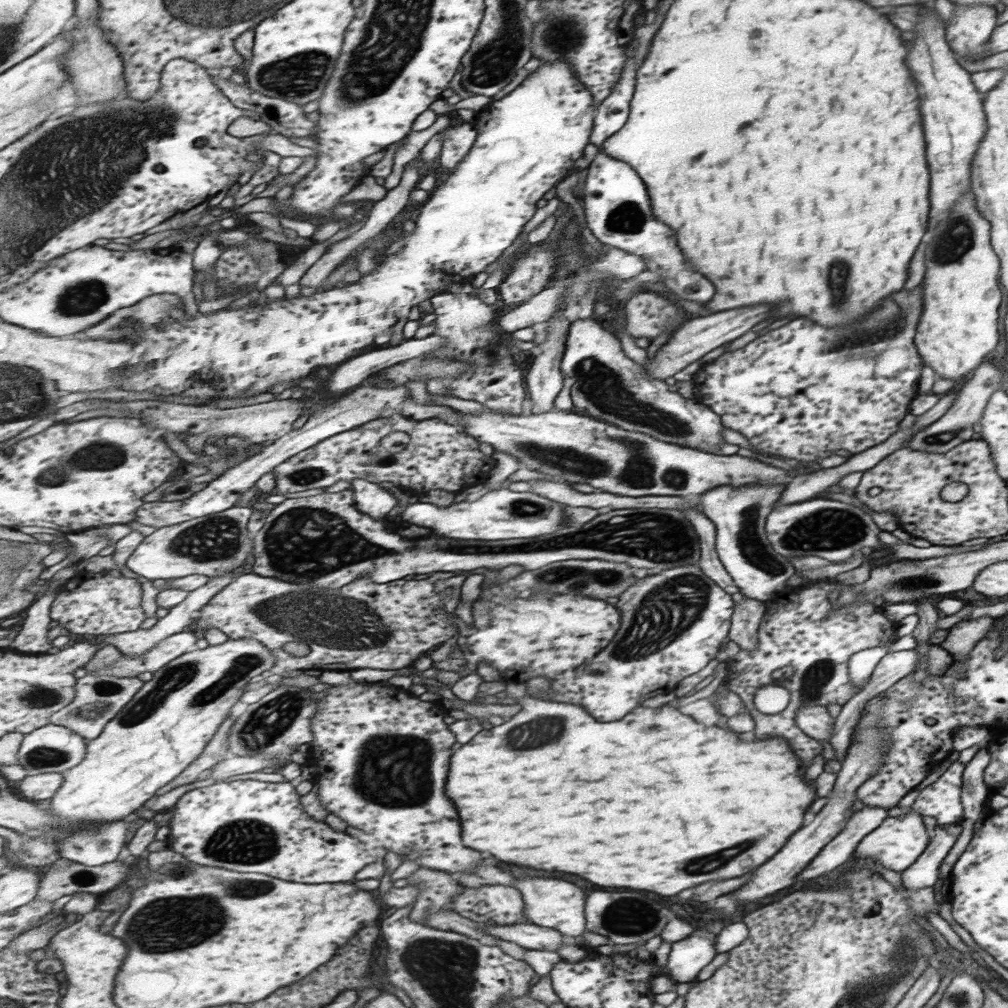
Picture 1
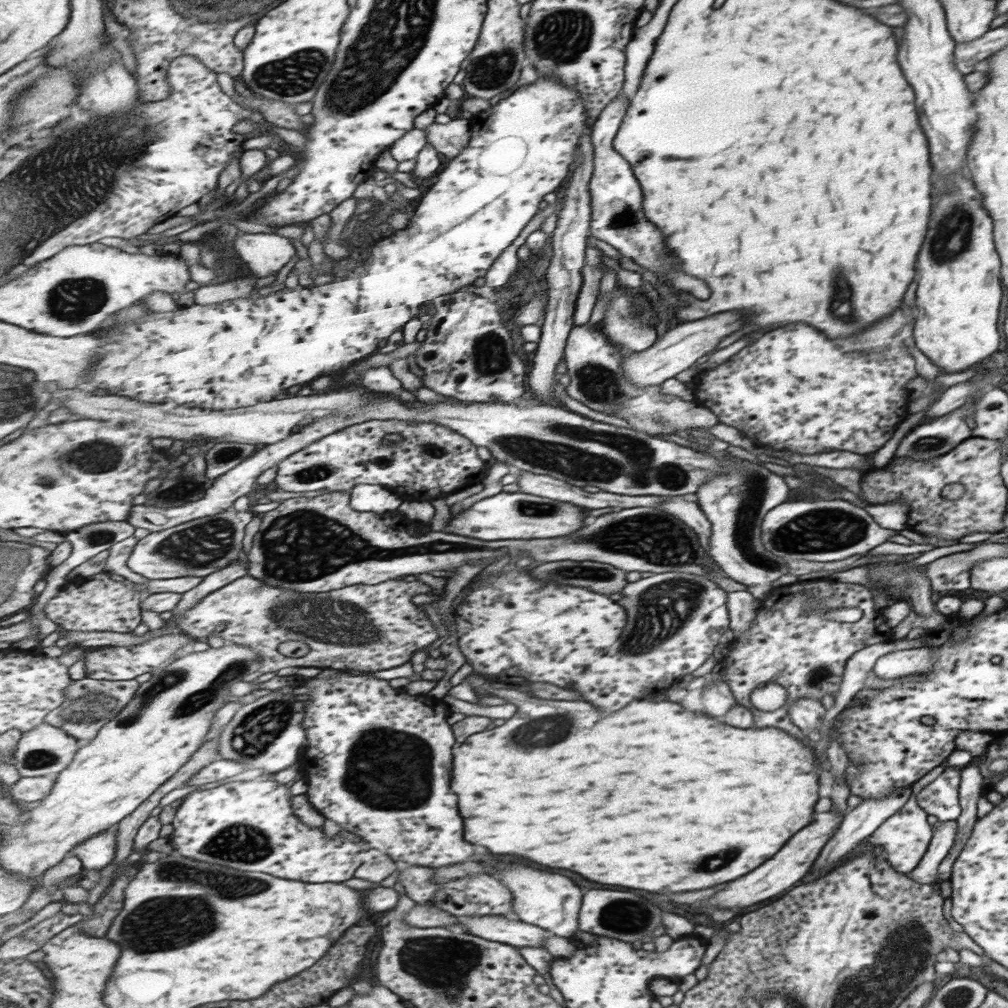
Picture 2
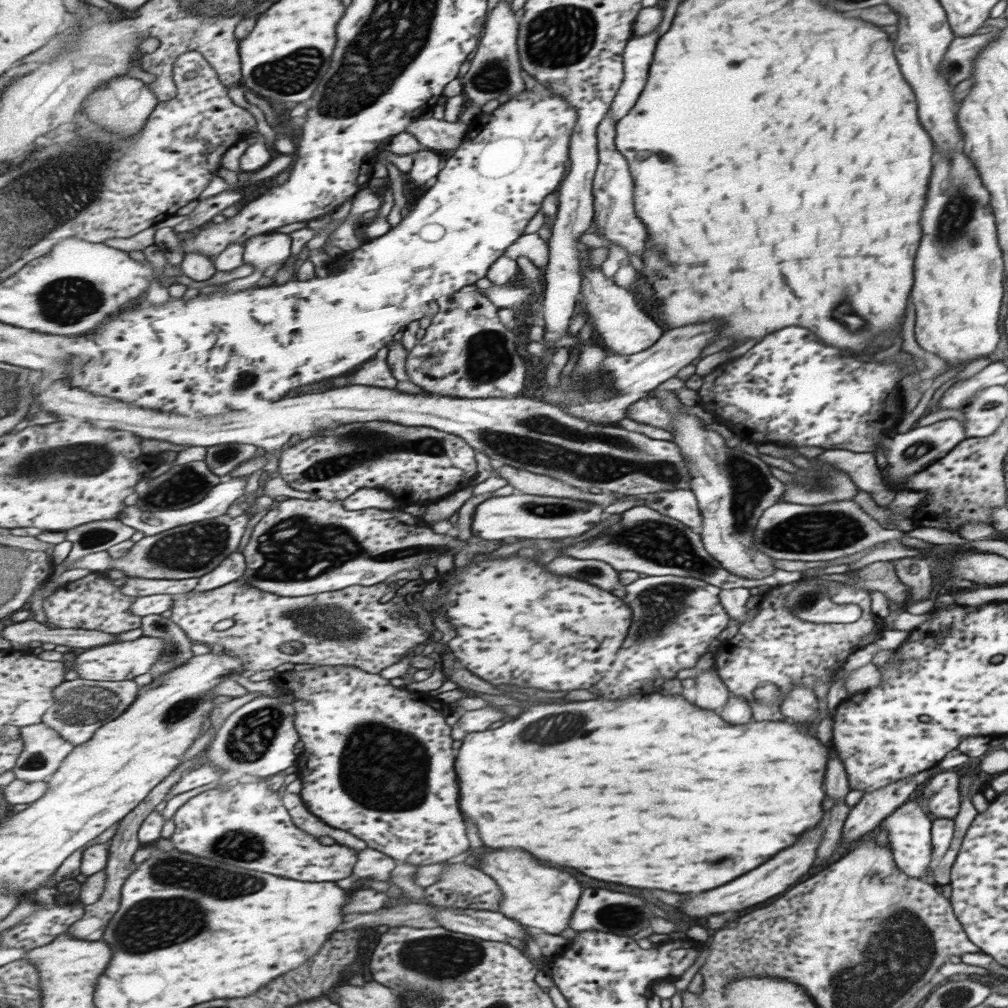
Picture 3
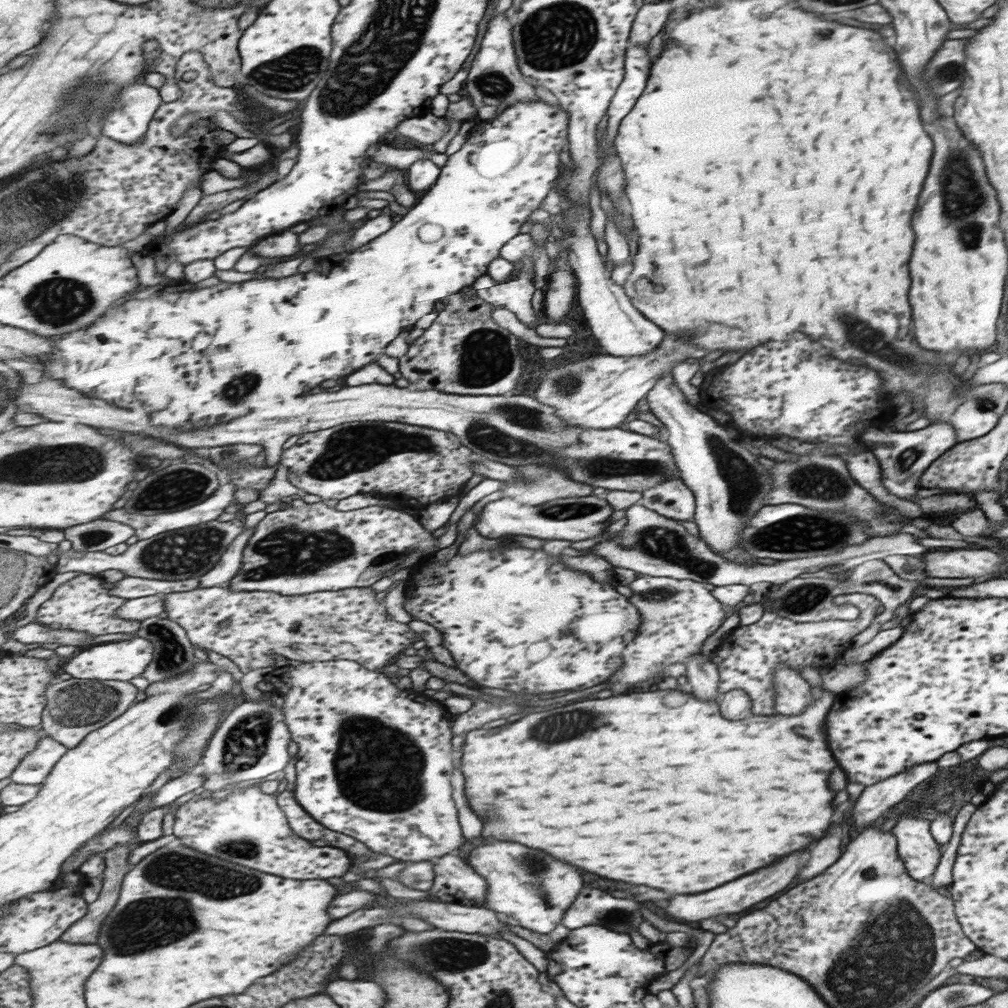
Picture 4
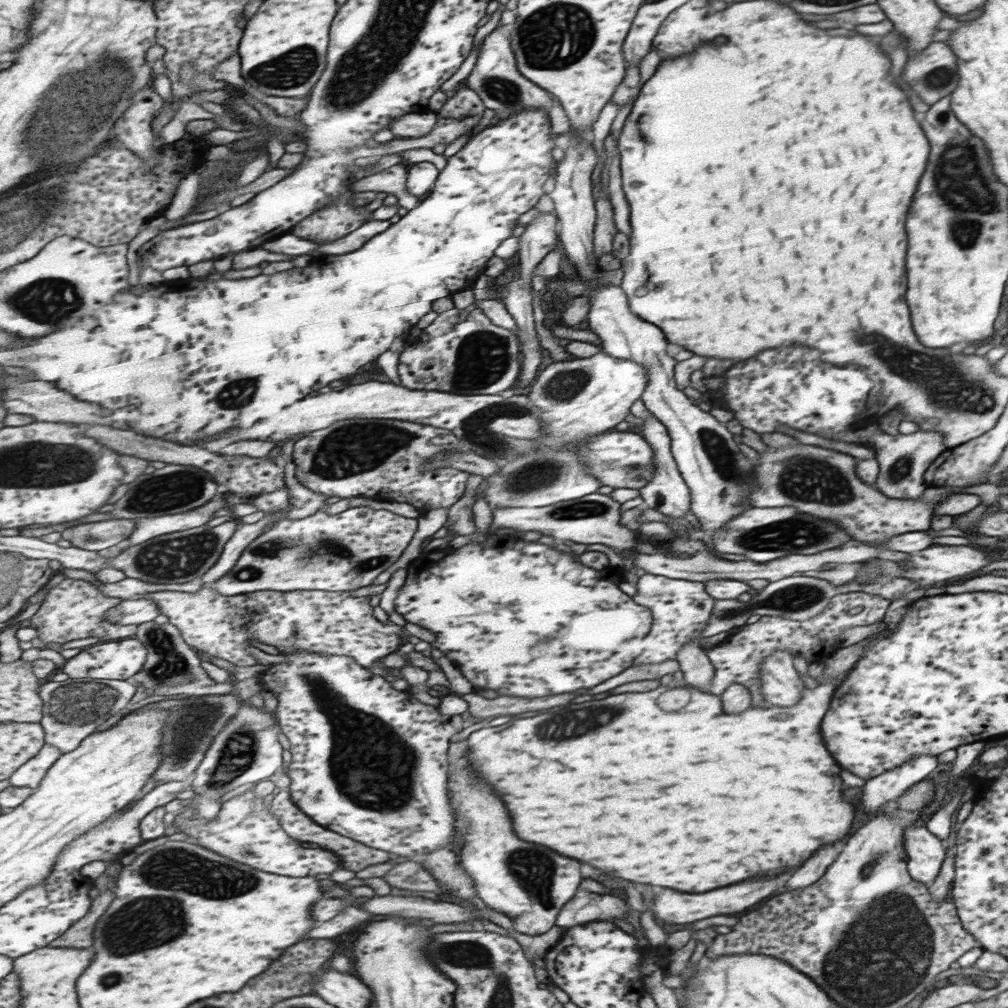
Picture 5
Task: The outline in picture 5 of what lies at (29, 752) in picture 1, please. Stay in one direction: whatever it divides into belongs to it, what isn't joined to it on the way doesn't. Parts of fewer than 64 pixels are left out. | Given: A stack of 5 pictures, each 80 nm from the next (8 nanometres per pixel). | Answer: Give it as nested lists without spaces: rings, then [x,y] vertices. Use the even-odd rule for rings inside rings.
[[[46,742],[38,755],[35,755],[13,773],[10,778],[11,784],[36,789],[45,778],[48,770],[61,758],[63,753],[57,746]]]

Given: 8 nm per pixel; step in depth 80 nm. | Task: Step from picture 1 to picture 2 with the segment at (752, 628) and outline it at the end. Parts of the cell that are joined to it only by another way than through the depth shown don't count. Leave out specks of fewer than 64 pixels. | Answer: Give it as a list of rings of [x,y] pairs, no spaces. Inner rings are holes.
[[[745,590],[727,592],[728,609],[730,610],[730,627],[734,637],[749,630],[751,621],[756,618],[756,611],[761,605],[758,599]]]

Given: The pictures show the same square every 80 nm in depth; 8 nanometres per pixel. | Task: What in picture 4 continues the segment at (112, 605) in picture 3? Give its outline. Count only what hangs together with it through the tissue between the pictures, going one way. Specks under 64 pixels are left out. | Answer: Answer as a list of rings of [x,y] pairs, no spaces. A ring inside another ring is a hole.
[[[80,574],[56,588],[51,598],[37,611],[36,621],[55,630],[86,632],[90,635],[133,634],[140,629],[140,620],[118,617],[118,610],[127,602],[126,598],[113,596],[105,581],[93,574]]]

